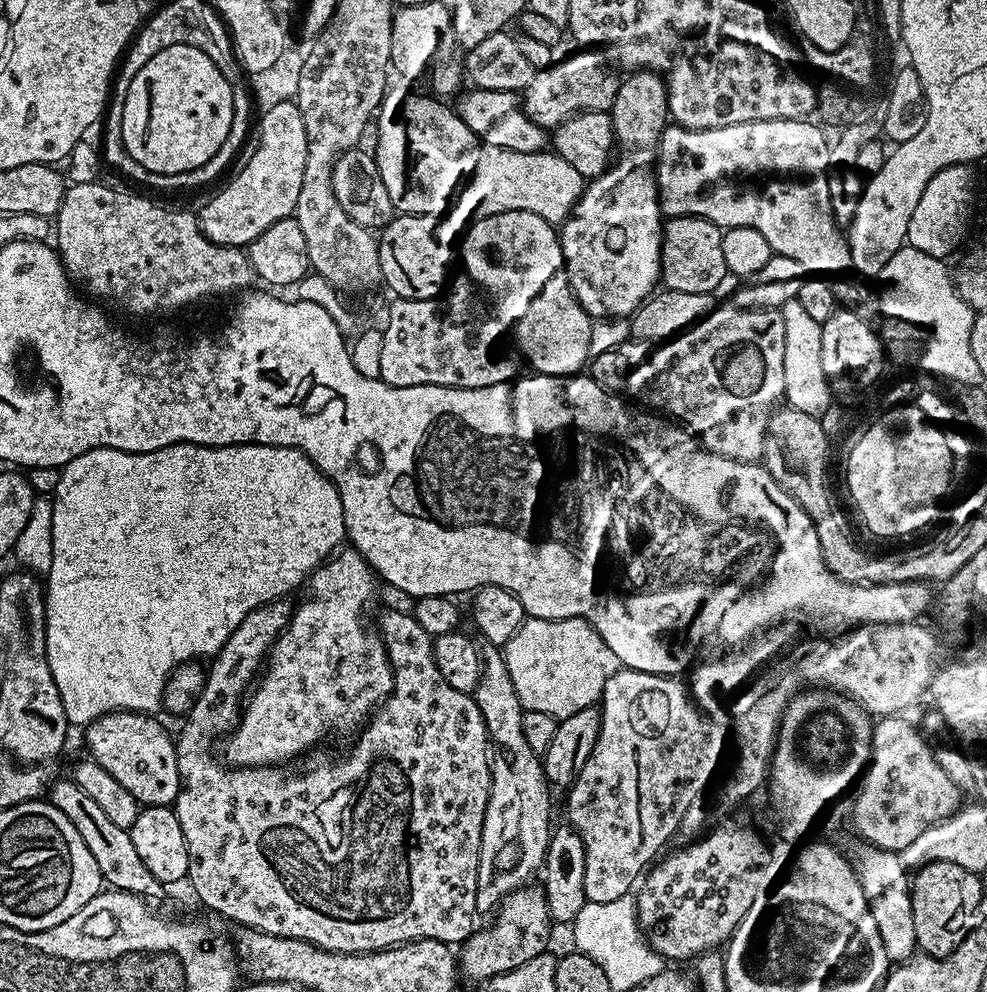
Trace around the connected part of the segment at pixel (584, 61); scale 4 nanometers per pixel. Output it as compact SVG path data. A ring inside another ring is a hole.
M595 49L580 52L555 61L550 67L537 69L530 84L521 93L521 108L535 125L552 130L578 112L608 112L617 97L621 81L604 66L605 55Z

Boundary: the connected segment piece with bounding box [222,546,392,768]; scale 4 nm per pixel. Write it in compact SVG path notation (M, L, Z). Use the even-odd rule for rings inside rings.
M351 546L341 547L339 550L333 552L323 564L320 564L312 571L312 575L309 576L306 581L306 589L307 588L308 597L306 597L300 605L297 603L295 607L293 607L292 614L288 618L288 624L272 644L266 657L266 663L262 668L262 675L258 680L260 685L258 685L256 689L254 689L255 687L251 689L250 695L243 705L239 724L236 725L231 735L223 741L225 744L222 760L225 765L234 768L281 766L280 764L286 763L287 760L292 760L295 756L302 755L307 748L314 747L319 740L326 739L331 732L359 733L364 725L368 723L372 713L392 695L392 663L388 660L388 655L384 649L383 638L381 638L379 631L374 627L373 621L372 624L368 621L368 611L372 608L372 600L374 604L374 593L378 588L378 577L376 573L372 571L372 567L362 558L362 554Z

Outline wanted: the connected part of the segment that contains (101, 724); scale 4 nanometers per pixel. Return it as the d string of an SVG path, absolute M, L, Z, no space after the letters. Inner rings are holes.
M114 712L111 716L100 716L87 725L84 740L88 743L87 755L102 766L102 770L126 786L140 805L167 808L175 805L180 792L178 758L173 737L156 721L152 714L139 712Z

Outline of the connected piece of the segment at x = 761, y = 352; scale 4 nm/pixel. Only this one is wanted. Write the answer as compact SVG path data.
M713 307L712 311L687 332L682 332L671 340L663 341L655 346L649 346L643 340L627 339L623 344L618 344L605 353L591 357L590 375L609 392L615 392L625 398L639 402L645 409L655 410L673 421L685 424L694 435L700 439L699 447L706 452L713 452L731 460L747 460L756 462L764 454L764 435L768 420L776 411L778 405L784 400L784 383L782 382L782 354L786 354L786 326L782 326L782 314L774 308L729 308Z

